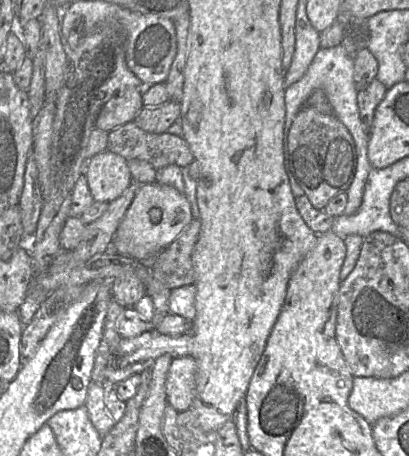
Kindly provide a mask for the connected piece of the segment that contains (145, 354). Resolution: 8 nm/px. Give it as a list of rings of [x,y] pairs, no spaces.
[[[111,298],[104,318],[102,337],[97,348],[91,381],[115,387],[118,383],[133,374],[140,374],[147,368],[152,368],[155,360],[164,354],[173,357],[190,354],[192,345],[191,331],[180,335],[164,335],[156,329],[147,329],[135,337],[122,338],[116,330],[118,316],[126,307]]]

